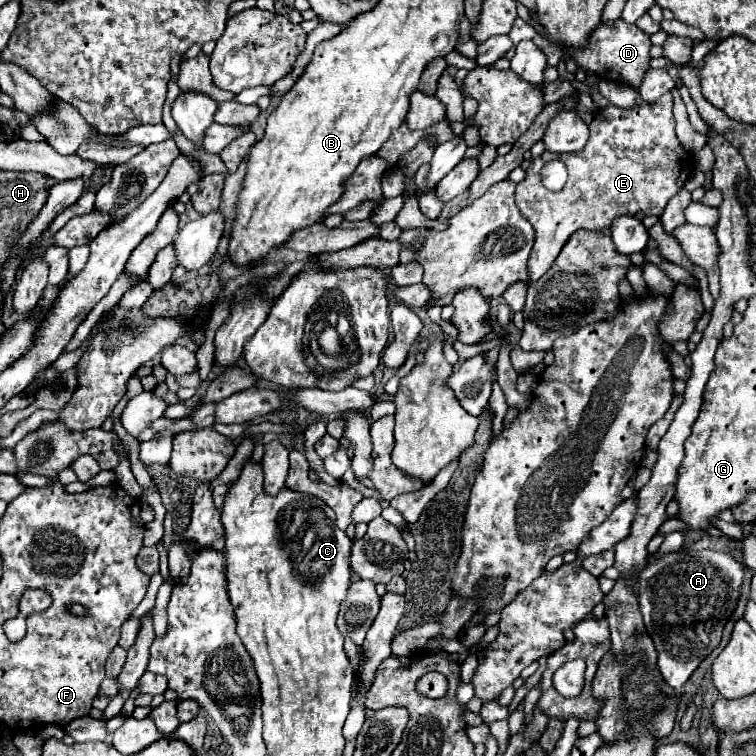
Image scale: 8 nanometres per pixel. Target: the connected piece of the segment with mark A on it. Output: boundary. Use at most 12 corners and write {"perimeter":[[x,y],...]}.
{"perimeter":[[680,550],[634,590],[664,680],[718,646],[742,564]]}

